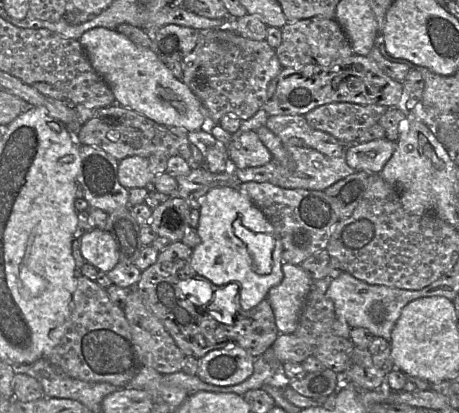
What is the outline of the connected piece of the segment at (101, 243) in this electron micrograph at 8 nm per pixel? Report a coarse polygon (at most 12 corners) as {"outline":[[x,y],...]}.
{"outline":[[93,228],[79,238],[81,254],[101,272],[119,262],[106,230]]}

